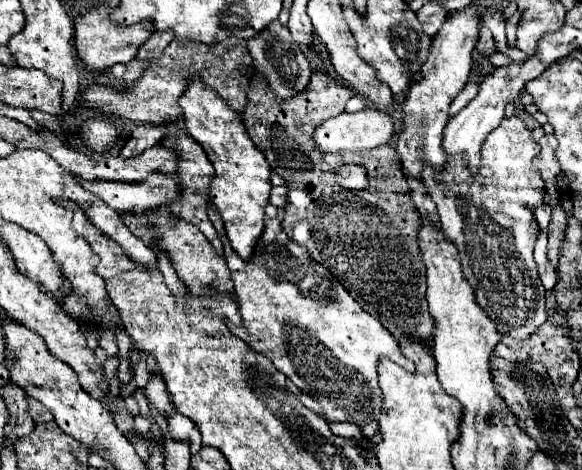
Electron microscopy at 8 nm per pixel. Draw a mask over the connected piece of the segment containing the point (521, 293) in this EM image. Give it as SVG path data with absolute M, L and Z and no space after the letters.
M518 116L504 118L498 128L494 128L484 144L482 144L482 160L476 176L468 172L468 164L464 160L456 160L450 156L440 172L426 164L422 168L422 182L428 188L432 200L436 202L438 216L442 222L442 232L452 238L460 250L462 270L466 280L472 284L476 292L478 304L490 314L490 318L498 324L498 332L502 336L512 338L528 338L542 322L548 318L544 308L544 286L536 272L536 262L532 256L534 242L538 238L538 224L534 220L532 208L538 208L544 202L544 182L538 170L532 166L532 160L540 154L538 142L532 138L532 132Z

